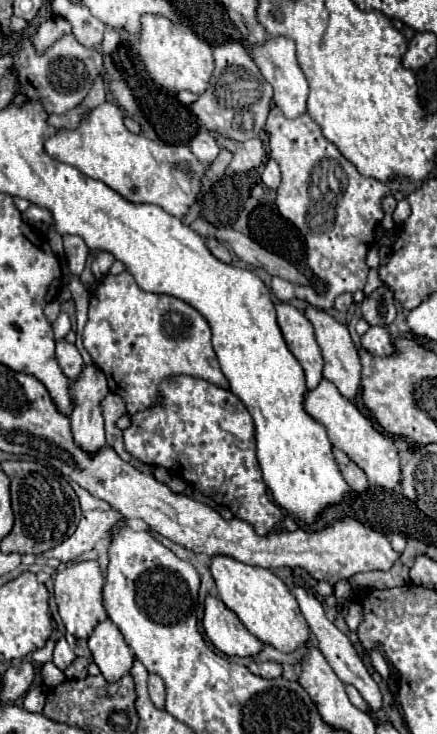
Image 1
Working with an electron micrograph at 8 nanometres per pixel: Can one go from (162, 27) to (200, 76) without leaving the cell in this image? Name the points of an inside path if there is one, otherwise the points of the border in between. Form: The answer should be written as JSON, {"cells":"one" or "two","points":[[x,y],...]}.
{"cells":"one","points":[[175,53]]}

